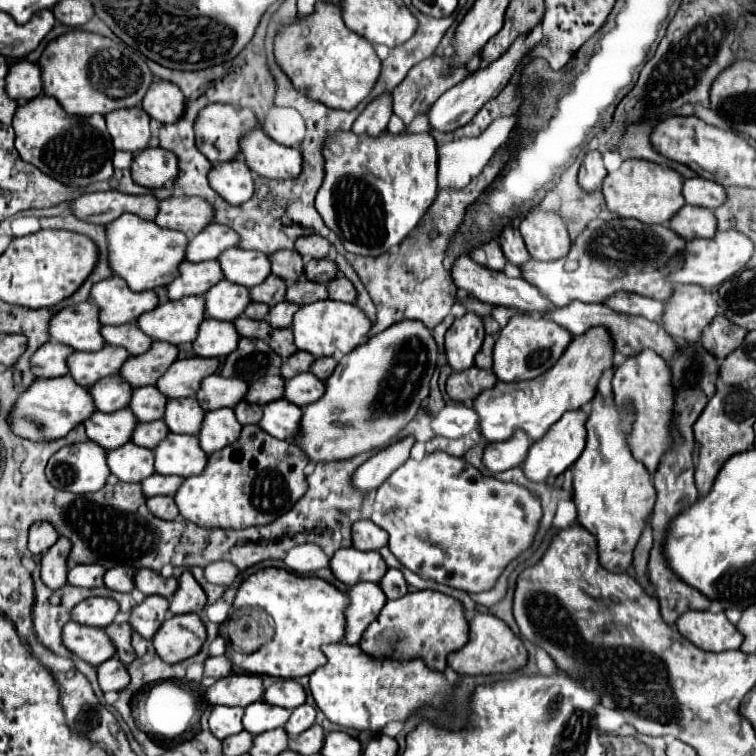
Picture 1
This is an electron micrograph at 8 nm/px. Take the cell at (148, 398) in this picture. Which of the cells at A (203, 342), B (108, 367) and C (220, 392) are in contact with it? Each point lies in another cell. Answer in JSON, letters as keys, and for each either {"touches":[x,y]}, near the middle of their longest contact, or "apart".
{"A":"apart","B":"apart","C":"apart"}

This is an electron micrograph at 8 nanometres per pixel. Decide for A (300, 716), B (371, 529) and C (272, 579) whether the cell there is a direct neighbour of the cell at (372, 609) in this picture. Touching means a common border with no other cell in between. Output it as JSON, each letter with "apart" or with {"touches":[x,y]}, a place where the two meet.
{"A":"apart","B":"apart","C":{"touches":[345,616]}}

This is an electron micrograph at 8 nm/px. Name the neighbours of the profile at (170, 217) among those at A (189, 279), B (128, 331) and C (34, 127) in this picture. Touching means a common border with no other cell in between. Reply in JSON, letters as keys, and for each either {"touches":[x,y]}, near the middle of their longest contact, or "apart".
{"A":"apart","B":"apart","C":"apart"}

